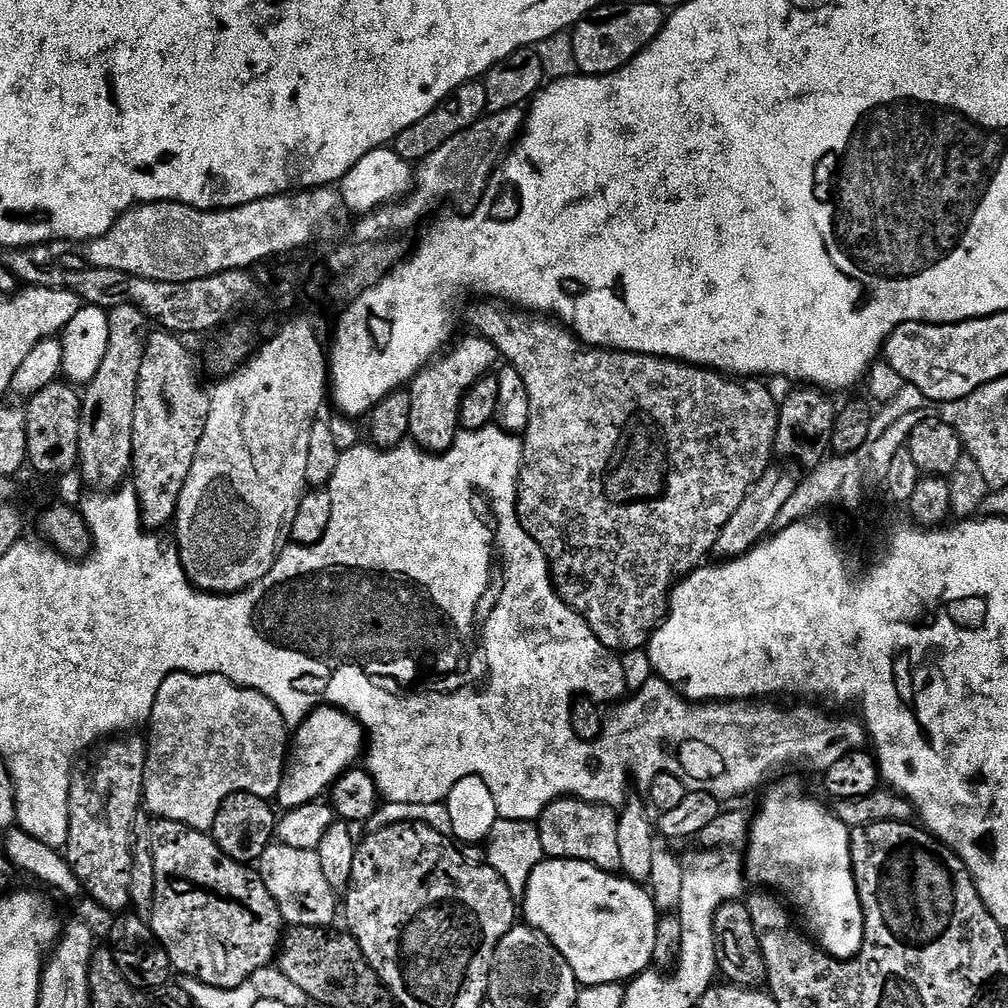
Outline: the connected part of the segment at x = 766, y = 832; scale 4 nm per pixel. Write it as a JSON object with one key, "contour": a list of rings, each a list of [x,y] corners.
{"contour":[[[780,784],[765,794],[756,816],[754,812],[751,817],[747,848],[748,853],[745,851],[742,856],[747,879],[761,889],[779,894],[794,912],[796,907],[795,915],[804,919],[803,927],[819,947],[836,960],[850,960],[860,953],[864,945],[864,911],[852,872],[852,834],[833,811],[827,812],[816,800],[803,800],[790,785]]]}

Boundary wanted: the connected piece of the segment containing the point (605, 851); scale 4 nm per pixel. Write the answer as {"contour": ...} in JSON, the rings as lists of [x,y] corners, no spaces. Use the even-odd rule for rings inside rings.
{"contour":[[[573,798],[555,800],[546,806],[538,821],[542,850],[545,857],[553,860],[577,860],[609,874],[619,873],[622,861],[618,850],[618,822],[615,808]]]}

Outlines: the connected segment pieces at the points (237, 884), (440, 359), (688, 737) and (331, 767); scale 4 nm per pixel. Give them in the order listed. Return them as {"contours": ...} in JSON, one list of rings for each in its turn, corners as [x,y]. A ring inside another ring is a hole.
{"contours":[[[[157,819],[151,825],[150,835],[152,838],[152,853],[154,854],[154,910],[152,911],[151,926],[153,934],[160,939],[160,945],[166,950],[169,965],[177,968],[177,973],[193,976],[204,984],[215,988],[237,988],[251,981],[252,975],[258,970],[269,967],[277,959],[280,950],[280,941],[286,932],[284,916],[278,910],[278,902],[266,890],[259,871],[253,870],[249,865],[240,864],[237,860],[231,860],[216,841],[206,832],[199,832],[185,824],[179,824],[173,820]]],[[[479,334],[471,335],[462,337],[460,341],[457,339],[447,351],[437,355],[436,359],[425,368],[421,368],[410,385],[412,397],[410,398],[408,435],[411,443],[417,444],[426,452],[439,454],[450,450],[450,446],[462,431],[460,407],[466,390],[470,390],[474,382],[489,375],[501,363],[502,357],[494,346],[494,342],[490,342]]],[[[651,678],[628,697],[625,703],[615,705],[618,720],[609,715],[604,722],[604,733],[600,735],[608,752],[616,755],[620,761],[621,772],[629,772],[633,777],[640,776],[644,772],[644,756],[656,756],[664,752],[663,771],[674,774],[674,778],[682,778],[689,792],[705,792],[721,802],[754,791],[771,772],[780,772],[791,764],[797,764],[808,772],[823,774],[827,768],[834,766],[834,762],[838,762],[838,758],[861,751],[866,744],[866,733],[859,719],[831,720],[816,708],[792,708],[787,712],[784,708],[771,708],[764,704],[768,702],[689,702],[659,678]],[[696,748],[708,752],[717,762],[702,774],[699,760],[686,756],[688,750]]],[[[321,706],[312,711],[294,732],[290,755],[284,765],[282,786],[278,786],[275,803],[287,810],[319,801],[336,779],[361,759],[366,748],[366,730],[343,708]]]]}

